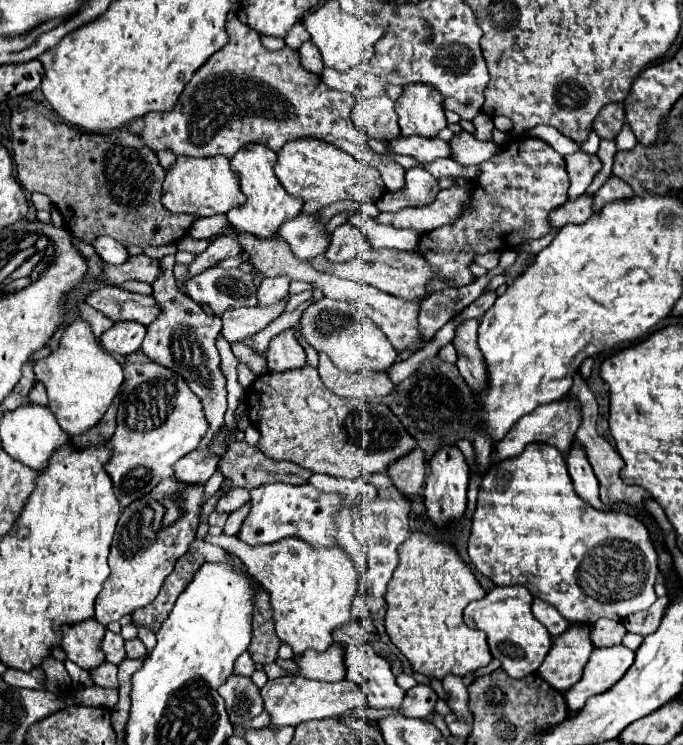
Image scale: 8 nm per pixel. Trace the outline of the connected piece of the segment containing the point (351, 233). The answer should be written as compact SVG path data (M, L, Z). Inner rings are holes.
M351 222L337 226L331 240L333 242L325 252L325 260L329 260L329 262L347 262L347 260L355 258L357 254L367 252L371 248L371 246L367 246L363 232L359 228L355 228Z

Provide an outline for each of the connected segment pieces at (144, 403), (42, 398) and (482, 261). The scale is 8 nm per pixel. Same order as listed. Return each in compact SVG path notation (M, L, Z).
M123 360L121 366L125 372L125 380L121 386L121 398L117 406L117 428L109 440L111 458L105 464L105 470L109 472L109 478L115 484L115 496L119 500L119 506L125 508L133 500L147 496L147 492L151 492L163 478L173 476L173 464L199 446L199 440L207 432L207 420L199 398L189 390L185 380L169 368L163 368L155 362L127 364L127 360Z
M37 382L37 384L33 386L33 390L29 392L29 402L31 402L31 404L47 406L47 392L45 392L45 388L43 388L41 382Z
M487 252L487 254L475 256L475 262L477 262L479 266L483 266L485 270L493 270L493 268L497 268L499 258L501 258L501 252Z

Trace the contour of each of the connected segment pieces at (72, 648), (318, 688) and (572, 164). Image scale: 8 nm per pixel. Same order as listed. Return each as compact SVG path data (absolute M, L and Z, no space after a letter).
M91 618L81 624L63 626L61 648L65 650L71 662L91 672L105 662L105 654L101 650L103 636L105 636L105 628L97 620Z
M285 676L285 678L271 680L261 688L261 696L265 702L265 710L271 714L271 724L277 728L297 726L307 720L341 716L353 708L367 704L363 690L357 684L351 684L349 680L319 682L319 680L307 680L305 676Z
M575 152L565 156L567 162L567 172L571 178L571 186L569 186L569 200L579 198L587 186L593 182L593 176L601 170L601 160L595 154L585 154L585 152Z

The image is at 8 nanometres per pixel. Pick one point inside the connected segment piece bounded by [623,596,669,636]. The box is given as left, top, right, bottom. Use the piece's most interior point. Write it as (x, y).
(646, 622)

